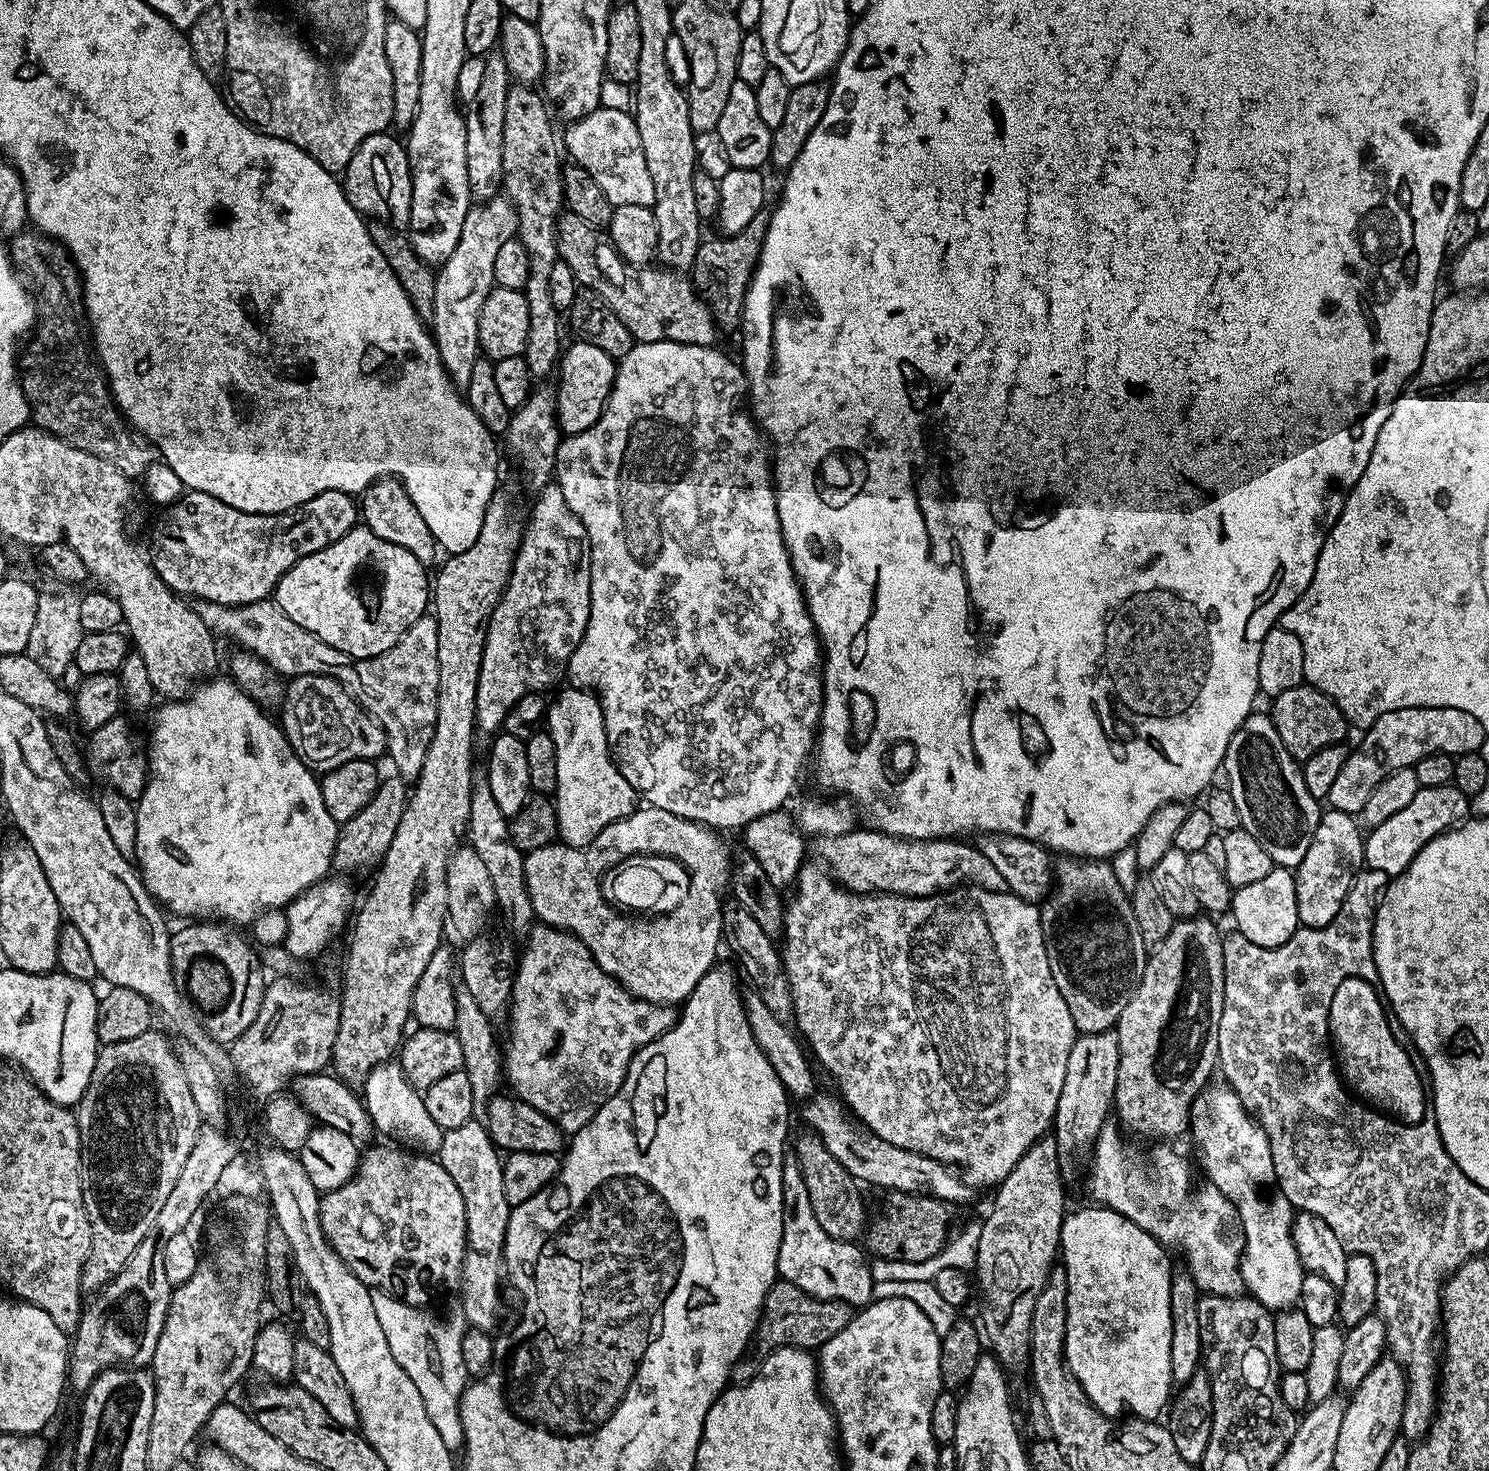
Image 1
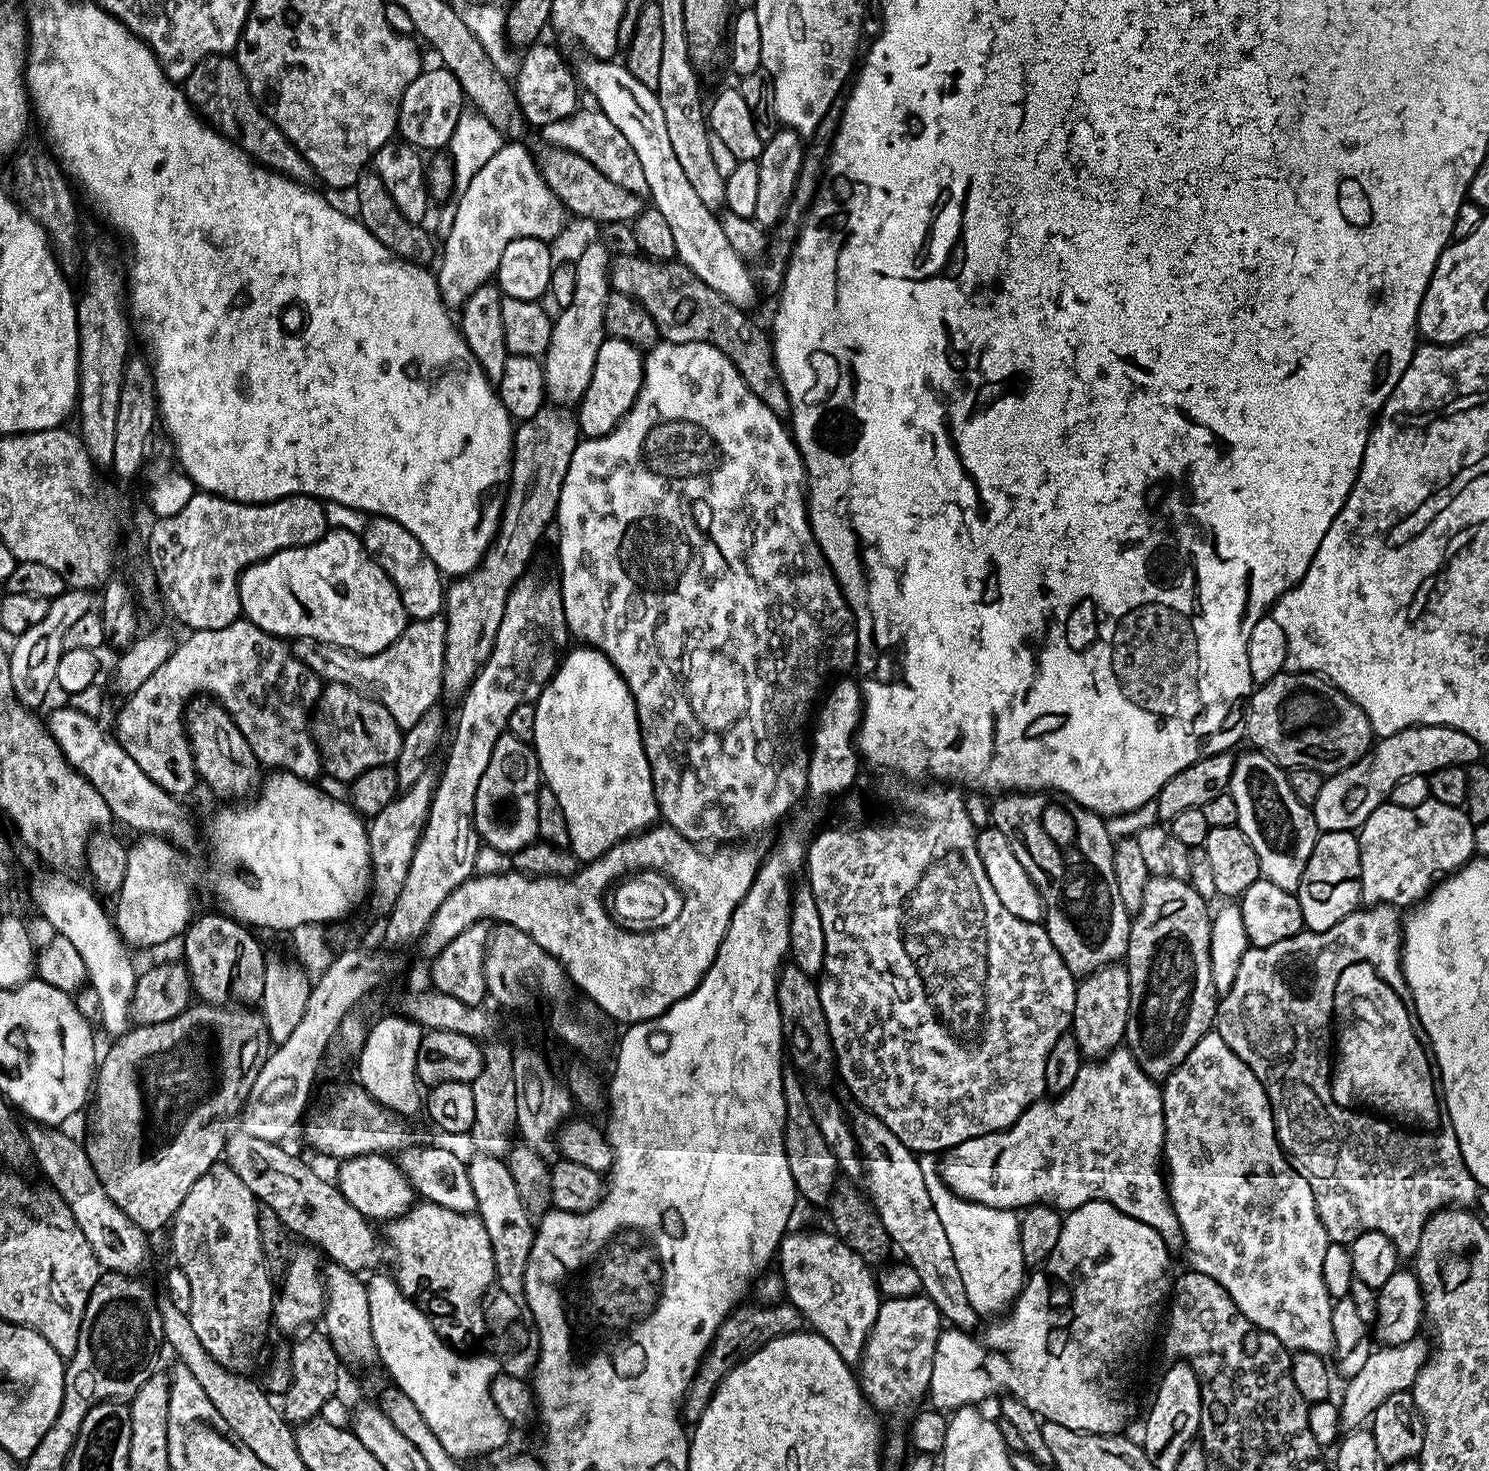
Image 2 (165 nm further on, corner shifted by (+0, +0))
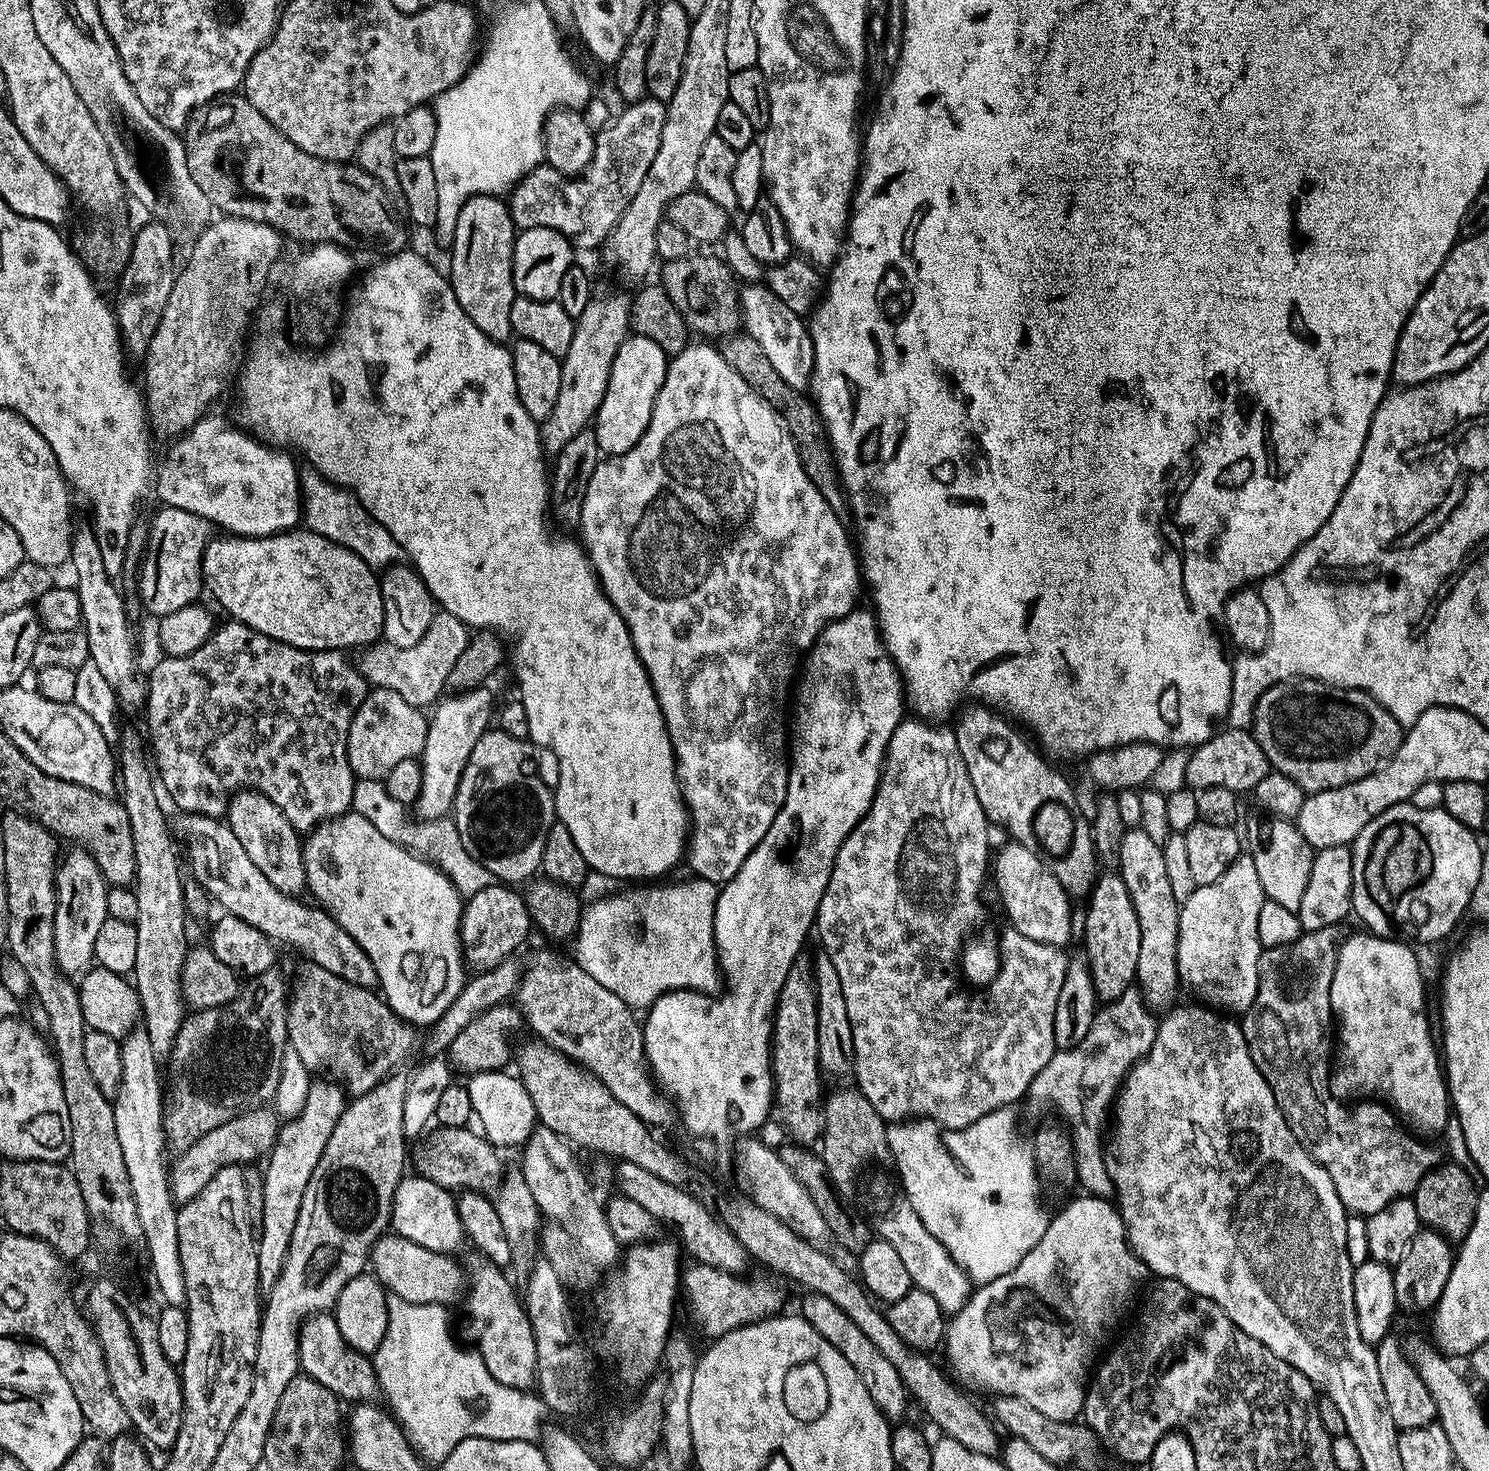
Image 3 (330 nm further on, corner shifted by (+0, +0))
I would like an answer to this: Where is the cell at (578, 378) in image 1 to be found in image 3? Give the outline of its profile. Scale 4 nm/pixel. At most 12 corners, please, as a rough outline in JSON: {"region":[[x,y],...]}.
{"region":[[632,334],[594,421],[605,457],[646,434],[669,359]]}

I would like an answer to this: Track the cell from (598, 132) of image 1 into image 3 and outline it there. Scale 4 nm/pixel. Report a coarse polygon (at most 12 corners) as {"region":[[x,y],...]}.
{"region":[[629,104],[596,133],[579,178],[541,166],[506,203],[517,229],[553,228],[573,249],[612,235],[667,120]]}

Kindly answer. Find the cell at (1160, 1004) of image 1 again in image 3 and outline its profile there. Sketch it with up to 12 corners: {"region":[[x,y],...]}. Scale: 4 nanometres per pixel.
{"region":[[1125,829],[1118,875],[1139,922],[1135,983],[1177,1003],[1180,902],[1163,847]]}

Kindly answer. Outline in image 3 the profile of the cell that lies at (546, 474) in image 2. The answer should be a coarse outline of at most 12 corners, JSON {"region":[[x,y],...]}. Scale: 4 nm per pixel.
{"region":[[629,293],[593,295],[540,424],[558,453],[587,429],[630,335]]}

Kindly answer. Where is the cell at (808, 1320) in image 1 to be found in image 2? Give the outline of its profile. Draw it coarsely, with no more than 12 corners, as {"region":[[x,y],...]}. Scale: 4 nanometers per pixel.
{"region":[[793,1304],[737,1307],[714,1334],[684,1396],[694,1426],[733,1366],[801,1331]]}

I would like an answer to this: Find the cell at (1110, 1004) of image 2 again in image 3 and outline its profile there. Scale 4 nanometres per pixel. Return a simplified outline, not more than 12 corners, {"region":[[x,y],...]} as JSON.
{"region":[[1112,870],[1086,903],[1084,948],[1100,1002],[1136,979],[1138,916]]}

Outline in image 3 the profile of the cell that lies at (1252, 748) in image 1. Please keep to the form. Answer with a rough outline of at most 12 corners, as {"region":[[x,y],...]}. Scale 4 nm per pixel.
{"region":[[1264,818],[1250,855],[1265,897],[1299,912],[1314,849]]}

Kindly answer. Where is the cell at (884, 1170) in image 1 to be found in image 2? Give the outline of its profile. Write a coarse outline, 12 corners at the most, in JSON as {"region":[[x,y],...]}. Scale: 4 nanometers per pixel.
{"region":[[1127,1046],[943,1153],[955,1196],[1104,1200],[1181,1243],[1162,1088]]}

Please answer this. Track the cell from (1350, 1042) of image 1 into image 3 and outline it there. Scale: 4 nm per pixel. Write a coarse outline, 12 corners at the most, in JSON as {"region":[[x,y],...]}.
{"region":[[1367,930],[1336,953],[1328,1089],[1439,1137],[1448,1082],[1420,960]]}

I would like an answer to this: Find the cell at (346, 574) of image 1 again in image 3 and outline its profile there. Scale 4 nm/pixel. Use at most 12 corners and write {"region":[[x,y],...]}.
{"region":[[307,530],[224,534],[204,588],[311,652],[384,630],[374,569]]}

